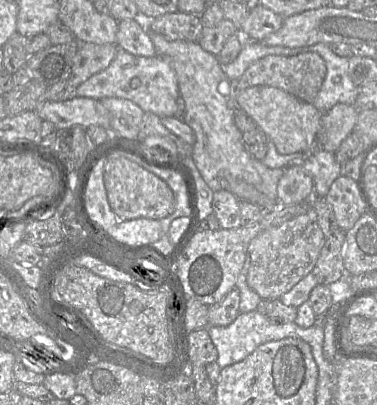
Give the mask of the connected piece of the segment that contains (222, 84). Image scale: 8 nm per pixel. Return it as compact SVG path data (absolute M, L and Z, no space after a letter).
M149 33L157 55L169 60L175 70L179 95L186 106L184 122L195 135L192 159L207 185L213 192L217 192L222 190L221 179L224 177L241 178L269 199L278 200L277 187L284 169L267 167L244 148L242 132L234 123L234 114L238 108L236 81L227 77L217 57L204 50L197 41L171 40L161 34Z

